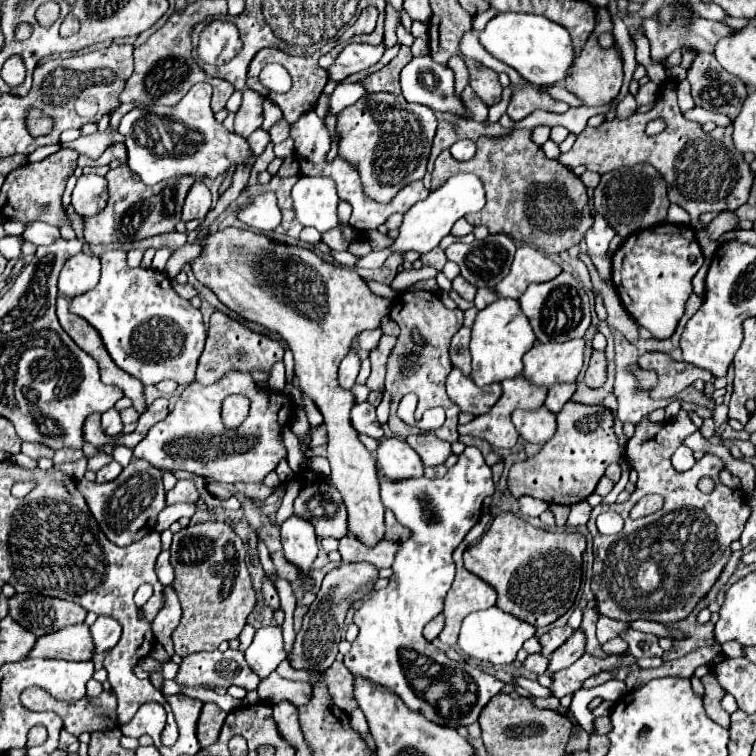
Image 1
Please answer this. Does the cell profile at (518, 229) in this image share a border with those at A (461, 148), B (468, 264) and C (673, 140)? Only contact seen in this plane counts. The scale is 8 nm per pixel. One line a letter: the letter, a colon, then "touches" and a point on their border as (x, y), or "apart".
A: touches (464, 160)
B: touches (507, 234)
C: touches (564, 165)

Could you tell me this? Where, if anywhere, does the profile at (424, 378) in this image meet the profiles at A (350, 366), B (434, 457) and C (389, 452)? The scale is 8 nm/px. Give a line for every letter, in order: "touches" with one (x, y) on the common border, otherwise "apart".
A: apart
B: touches (444, 440)
C: touches (397, 436)

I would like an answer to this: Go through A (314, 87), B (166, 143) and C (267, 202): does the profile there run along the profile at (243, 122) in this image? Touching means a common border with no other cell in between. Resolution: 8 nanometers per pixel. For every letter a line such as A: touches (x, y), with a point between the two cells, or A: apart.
A: touches (256, 91)
B: touches (239, 134)
C: apart

